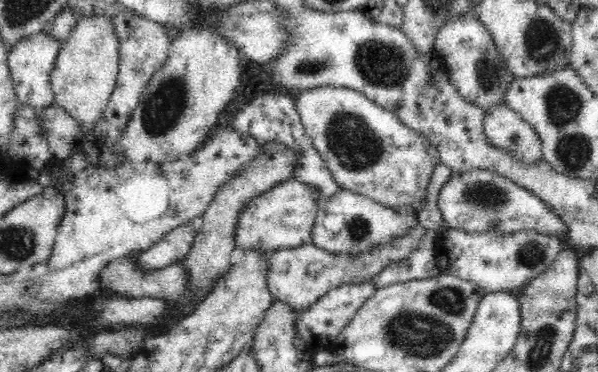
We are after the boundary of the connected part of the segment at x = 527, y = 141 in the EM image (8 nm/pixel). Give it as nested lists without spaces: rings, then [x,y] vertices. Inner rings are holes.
[[[504,103],[485,110],[484,134],[493,147],[498,147],[525,165],[533,165],[542,157],[538,133]]]

